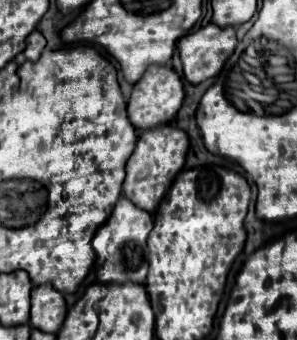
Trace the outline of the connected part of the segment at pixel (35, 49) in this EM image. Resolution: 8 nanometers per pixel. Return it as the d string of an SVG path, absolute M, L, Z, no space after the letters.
M33 31L29 37L27 37L27 49L23 51L25 59L27 61L37 61L41 57L41 51L45 49L45 37L39 33L39 31Z

